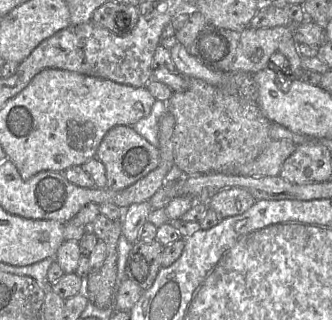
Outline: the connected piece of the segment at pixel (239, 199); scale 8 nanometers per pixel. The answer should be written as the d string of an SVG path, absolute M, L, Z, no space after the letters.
M231 187L215 193L208 199L207 204L209 208L226 218L246 212L256 201L254 196L246 189Z

